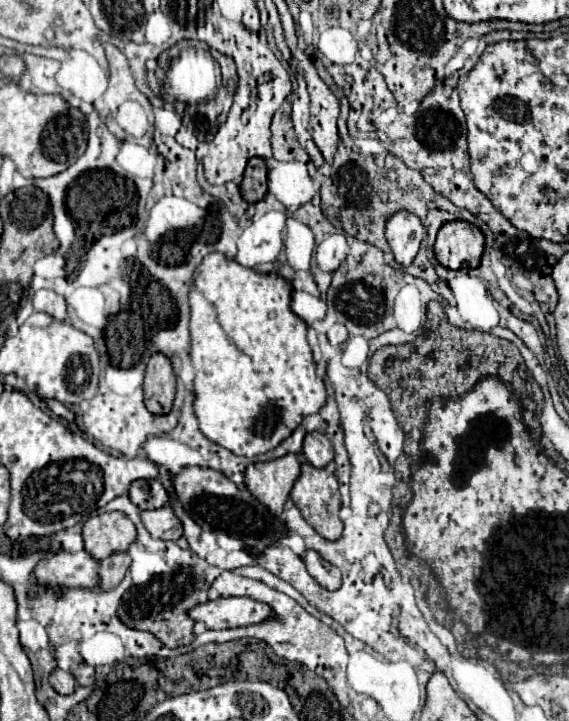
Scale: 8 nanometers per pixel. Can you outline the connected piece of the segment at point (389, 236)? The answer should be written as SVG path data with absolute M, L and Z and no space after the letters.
M396 212L386 224L386 240L394 252L398 264L408 266L420 248L420 240L424 236L424 226L418 216L410 212Z

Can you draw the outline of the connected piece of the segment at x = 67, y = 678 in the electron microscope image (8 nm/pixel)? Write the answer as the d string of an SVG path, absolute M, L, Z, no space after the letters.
M54 668L50 674L50 686L58 692L58 694L72 694L76 680L70 672L64 672L60 668Z

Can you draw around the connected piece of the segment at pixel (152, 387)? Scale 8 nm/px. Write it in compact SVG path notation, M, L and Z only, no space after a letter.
M154 352L144 374L144 402L154 414L166 414L176 394L176 376L170 360L162 352Z

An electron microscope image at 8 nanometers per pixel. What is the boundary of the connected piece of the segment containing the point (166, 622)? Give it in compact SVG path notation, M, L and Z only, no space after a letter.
M182 568L178 572L168 572L156 576L154 580L130 588L120 602L118 616L120 620L136 630L146 630L154 634L164 646L178 648L188 646L194 640L194 620L190 620L188 610L200 602L208 602L208 584L202 574L194 572L192 568Z

